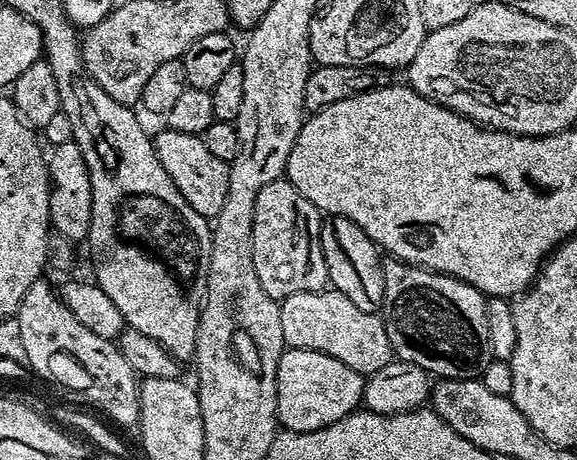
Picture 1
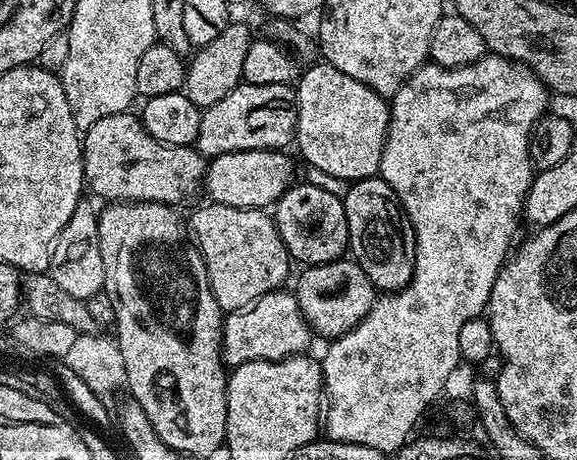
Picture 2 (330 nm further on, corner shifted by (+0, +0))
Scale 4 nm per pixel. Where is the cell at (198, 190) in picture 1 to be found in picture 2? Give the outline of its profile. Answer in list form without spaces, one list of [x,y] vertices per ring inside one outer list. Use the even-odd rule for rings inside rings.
[[[131,111],[110,114],[110,118],[102,118],[94,122],[83,133],[84,145],[84,183],[89,193],[101,196],[104,202],[120,202],[145,200],[156,204],[181,206],[196,196],[196,188],[201,187],[202,177],[206,171],[205,157],[195,147],[170,146],[158,142],[158,138],[150,138],[150,134],[142,126],[139,115]]]

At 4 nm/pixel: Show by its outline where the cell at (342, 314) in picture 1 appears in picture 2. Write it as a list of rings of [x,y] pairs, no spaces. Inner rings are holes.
[[[351,258],[331,260],[325,264],[313,264],[303,269],[304,273],[296,280],[294,295],[304,321],[317,337],[325,336],[325,341],[337,340],[349,332],[366,314],[378,299],[377,289],[373,288],[370,278]]]

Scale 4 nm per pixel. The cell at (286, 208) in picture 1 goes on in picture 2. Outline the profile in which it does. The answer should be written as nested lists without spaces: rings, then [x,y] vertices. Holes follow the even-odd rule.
[[[205,202],[190,220],[190,236],[200,253],[204,263],[204,272],[208,275],[208,285],[218,302],[218,306],[225,313],[237,312],[246,308],[267,292],[277,291],[280,284],[288,276],[290,257],[282,238],[276,229],[276,221],[267,211],[259,208],[239,208],[238,206],[222,206]]]

